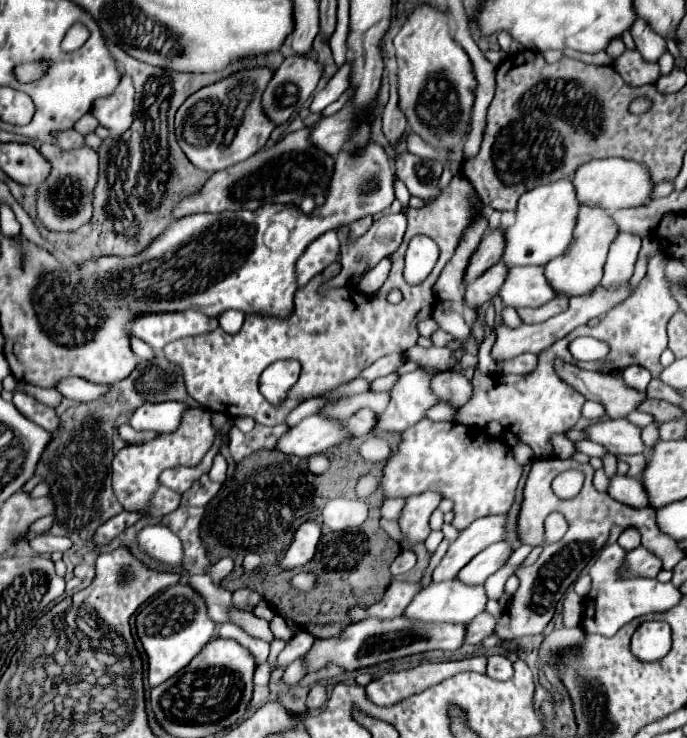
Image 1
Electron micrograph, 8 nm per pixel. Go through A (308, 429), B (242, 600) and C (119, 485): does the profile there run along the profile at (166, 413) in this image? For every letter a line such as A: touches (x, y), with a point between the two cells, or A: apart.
A: apart
B: apart
C: touches (178, 426)

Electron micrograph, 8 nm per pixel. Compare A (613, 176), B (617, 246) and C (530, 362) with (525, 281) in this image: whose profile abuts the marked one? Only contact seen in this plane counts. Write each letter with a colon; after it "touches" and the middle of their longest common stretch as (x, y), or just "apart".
A: apart
B: apart
C: apart

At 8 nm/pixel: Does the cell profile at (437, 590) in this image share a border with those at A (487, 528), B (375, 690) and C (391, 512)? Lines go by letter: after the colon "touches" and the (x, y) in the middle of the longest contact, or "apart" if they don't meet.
A: touches (441, 580)
B: apart
C: apart

